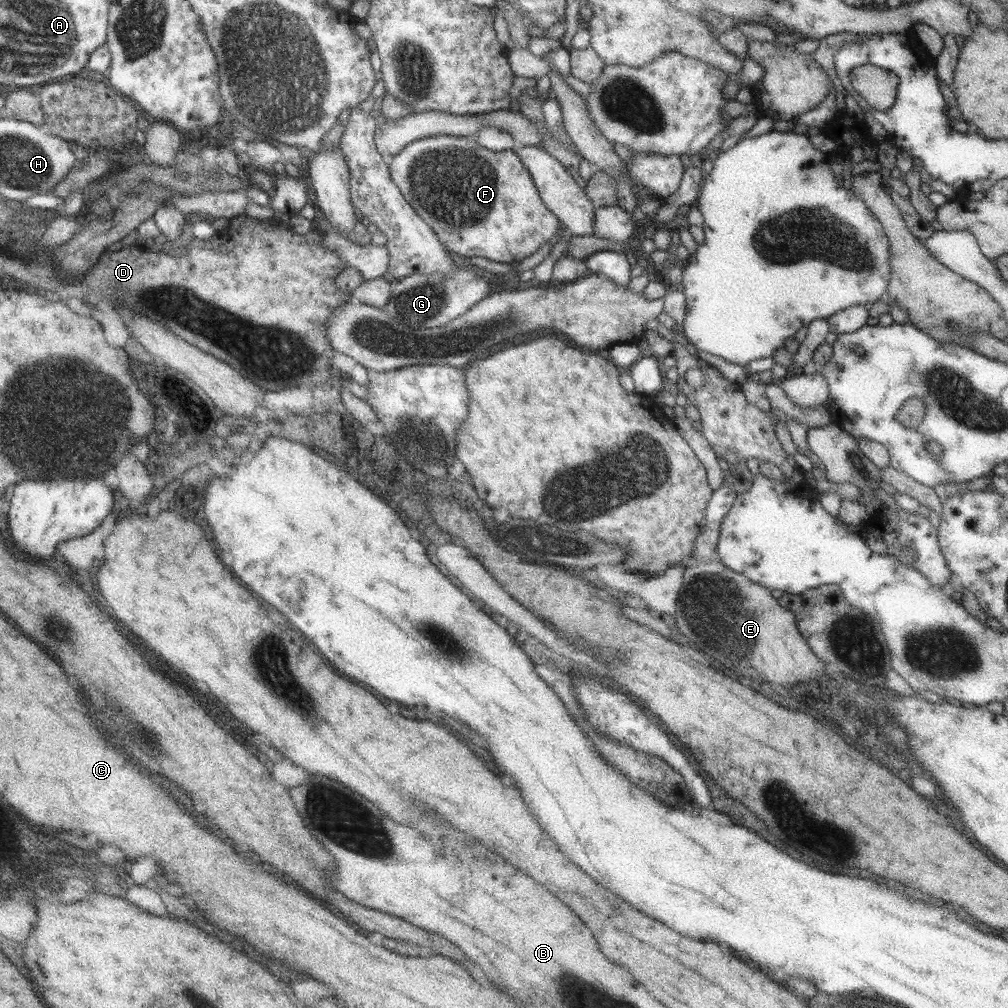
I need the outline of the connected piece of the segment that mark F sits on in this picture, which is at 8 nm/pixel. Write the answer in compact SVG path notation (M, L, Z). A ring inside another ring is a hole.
M429 136L429 138L421 138L415 142L406 145L398 154L393 155L393 161L388 165L390 179L397 186L400 194L409 207L414 210L414 213L425 222L425 224L437 235L441 244L449 251L455 252L463 258L463 256L481 256L487 260L495 261L496 263L517 263L519 264L524 258L535 254L539 250L539 246L548 242L551 236L556 235L558 218L543 205L539 194L533 185L529 172L521 165L521 161L517 158L517 154L513 150L494 152L481 148L475 142L474 136Z

